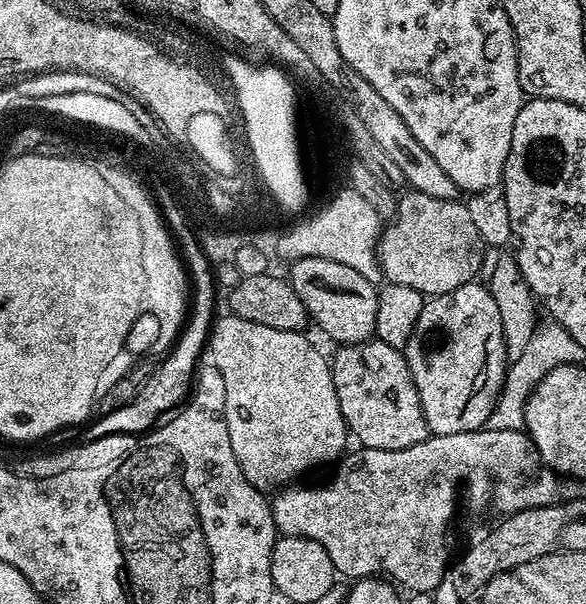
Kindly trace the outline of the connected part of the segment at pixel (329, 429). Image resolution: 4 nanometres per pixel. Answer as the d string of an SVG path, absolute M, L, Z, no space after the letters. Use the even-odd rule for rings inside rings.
M230 313L220 314L211 324L206 350L209 361L217 365L217 373L225 380L229 445L233 445L233 457L241 465L241 473L264 493L270 492L270 487L282 489L302 480L302 475L322 463L334 464L348 450L349 432L337 401L337 389L333 389L328 356L323 356L305 336L303 331L269 329L269 325L257 325L257 321L245 321L245 317Z

